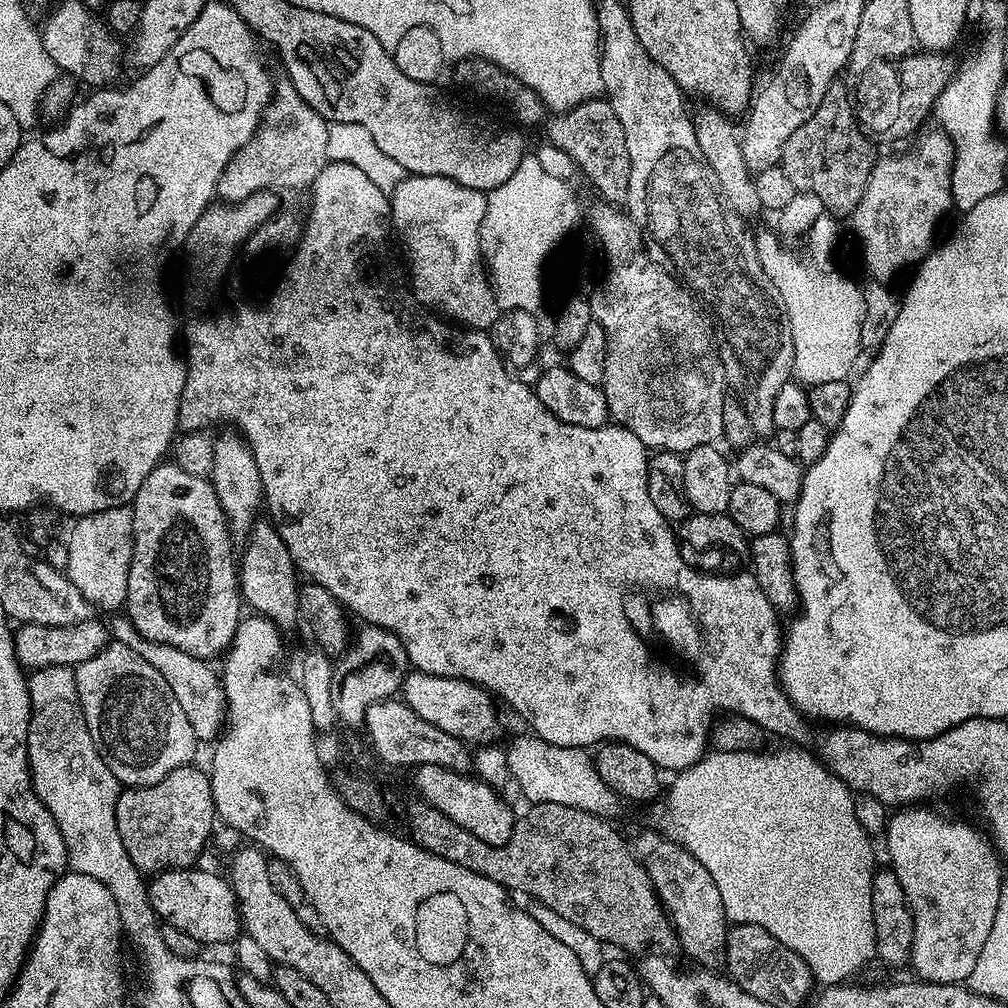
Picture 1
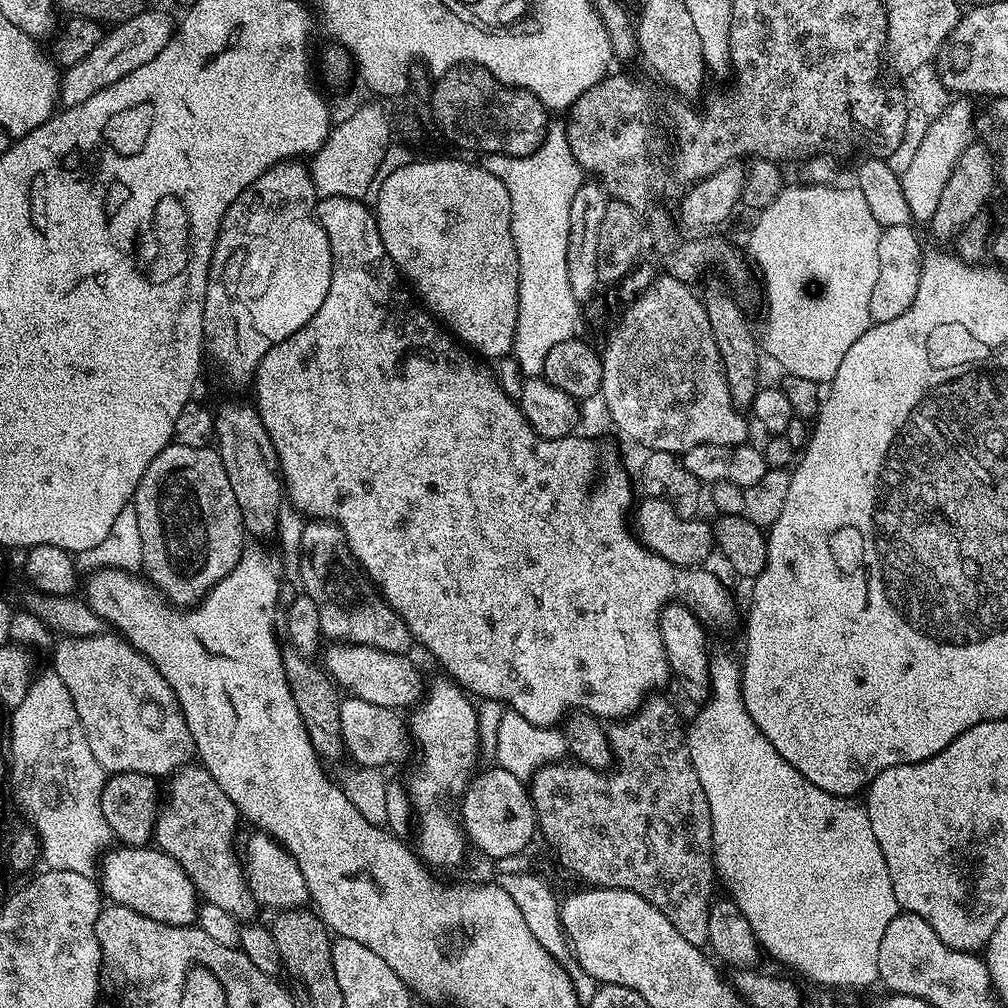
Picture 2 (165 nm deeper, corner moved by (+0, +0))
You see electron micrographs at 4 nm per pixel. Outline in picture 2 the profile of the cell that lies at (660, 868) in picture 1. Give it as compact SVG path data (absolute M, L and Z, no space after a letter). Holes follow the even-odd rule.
M652 694L645 699L644 703L636 709L630 716L625 716L615 722L609 723L606 728L608 736L608 744L612 748L612 758L614 767L611 770L601 770L599 768L587 768L584 764L577 764L575 762L559 762L542 765L533 773L530 779L530 795L532 798L532 805L536 811L536 827L539 835L544 835L546 843L552 847L552 852L556 855L556 860L569 872L572 876L577 876L580 880L585 880L583 883L588 886L595 886L598 888L621 888L622 890L630 890L634 894L638 894L642 898L646 898L646 902L650 902L650 906L658 906L658 910L662 910L662 914L666 914L666 918L670 918L670 926L674 926L674 930L678 930L678 934L682 934L682 938L686 938L686 942L691 944L698 944L701 946L707 945L708 935L710 934L710 920L708 918L708 907L712 905L714 893L712 893L712 880L714 884L714 865L712 863L712 823L710 822L710 802L706 802L706 790L702 790L702 782L698 782L698 774L694 774L694 766L690 762L690 750L688 749L688 742L686 739L685 729L680 729L680 720L676 717L676 712L672 709L672 704L666 697L660 696L664 694Z

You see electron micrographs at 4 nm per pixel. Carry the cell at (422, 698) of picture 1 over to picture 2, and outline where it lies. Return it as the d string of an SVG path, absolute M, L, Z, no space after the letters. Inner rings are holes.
M332 642L323 649L322 667L333 681L348 696L362 698L362 702L374 702L374 706L382 706L393 710L411 709L423 697L426 691L426 680L407 659L407 655L398 652L387 652L361 644L342 644Z

